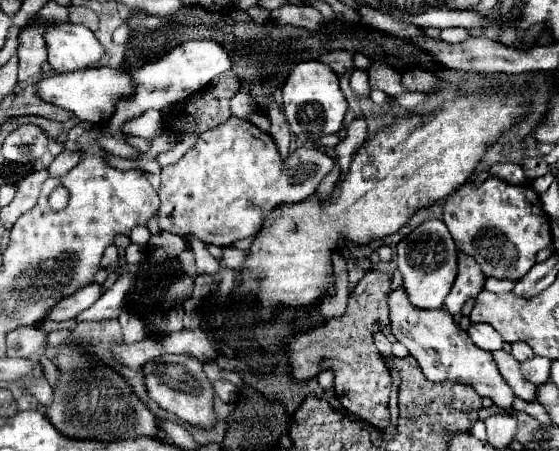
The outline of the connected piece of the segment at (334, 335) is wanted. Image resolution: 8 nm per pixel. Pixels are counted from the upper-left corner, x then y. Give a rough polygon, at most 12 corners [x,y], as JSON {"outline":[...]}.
{"outline":[[368,270],[344,316],[284,344],[294,380],[332,370],[350,414],[386,432],[392,378],[372,334],[390,278]]}

